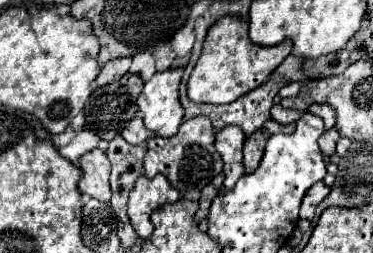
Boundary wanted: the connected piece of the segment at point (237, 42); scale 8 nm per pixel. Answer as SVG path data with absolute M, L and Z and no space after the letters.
M239 16L219 18L207 32L199 62L189 76L187 96L191 102L209 102L209 104L229 104L235 98L247 94L249 90L267 82L271 72L289 56L293 42L283 40L277 46L257 46L247 36L249 20Z

